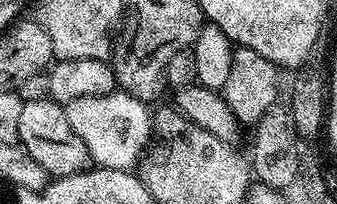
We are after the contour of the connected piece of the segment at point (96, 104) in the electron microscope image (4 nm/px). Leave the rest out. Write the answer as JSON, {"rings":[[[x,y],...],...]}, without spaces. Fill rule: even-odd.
{"rings":[[[123,91],[105,97],[80,97],[65,105],[65,115],[72,129],[89,150],[91,160],[100,167],[133,168],[149,146],[152,137],[152,115],[147,104]]]}

